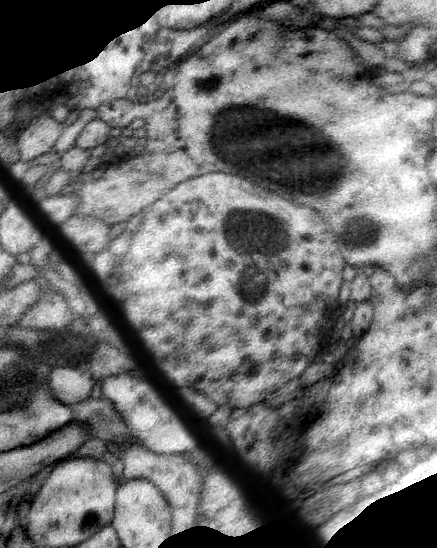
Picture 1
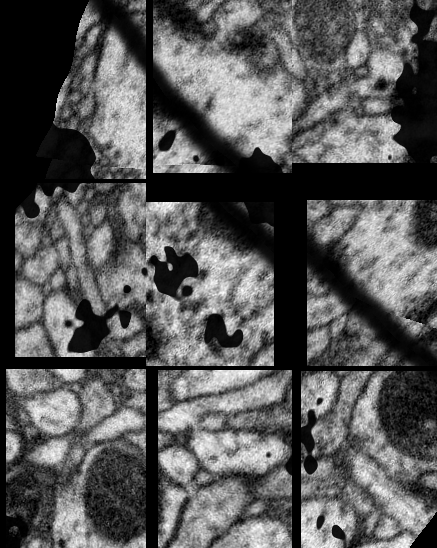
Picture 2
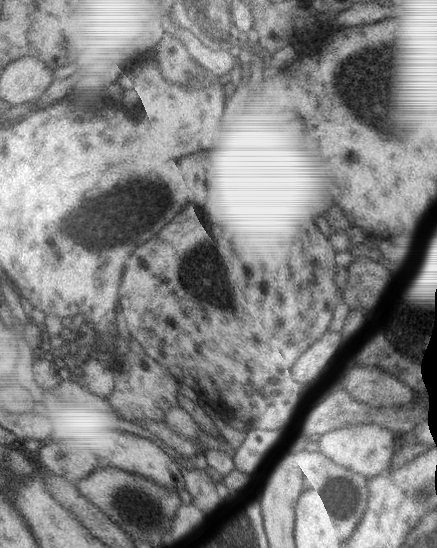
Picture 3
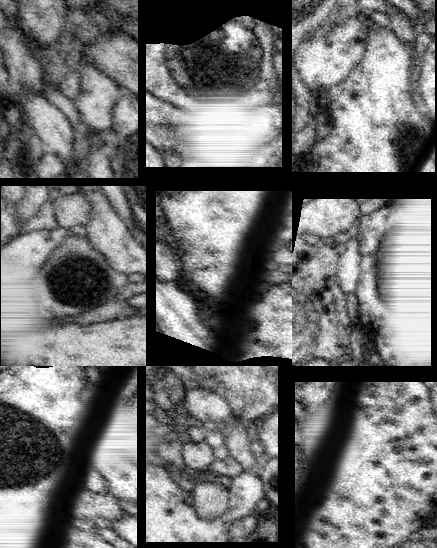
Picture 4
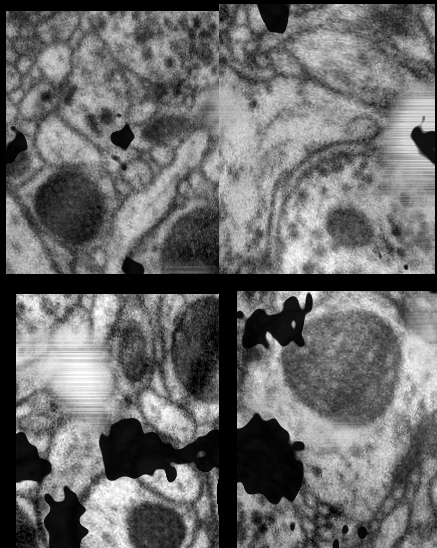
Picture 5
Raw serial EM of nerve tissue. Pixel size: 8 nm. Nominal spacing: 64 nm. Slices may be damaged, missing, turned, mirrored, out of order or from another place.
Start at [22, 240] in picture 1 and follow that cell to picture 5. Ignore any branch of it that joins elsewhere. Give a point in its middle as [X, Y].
[61, 146]

